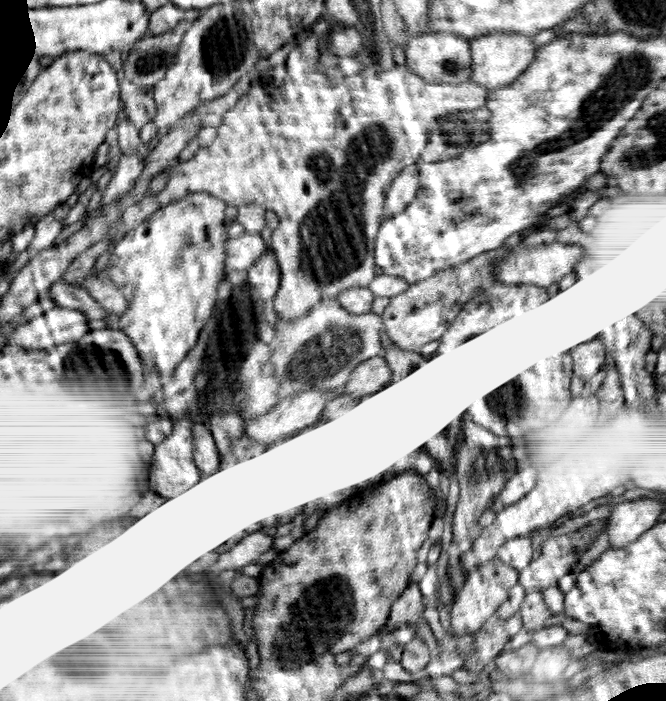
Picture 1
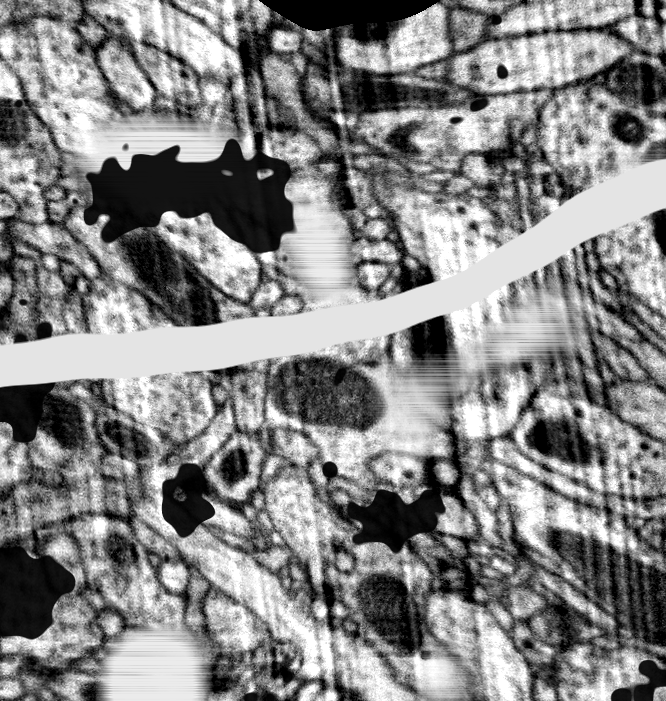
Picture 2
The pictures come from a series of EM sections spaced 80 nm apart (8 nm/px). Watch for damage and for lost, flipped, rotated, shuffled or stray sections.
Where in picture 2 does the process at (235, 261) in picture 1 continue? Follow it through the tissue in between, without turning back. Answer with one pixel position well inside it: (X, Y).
(363, 250)

